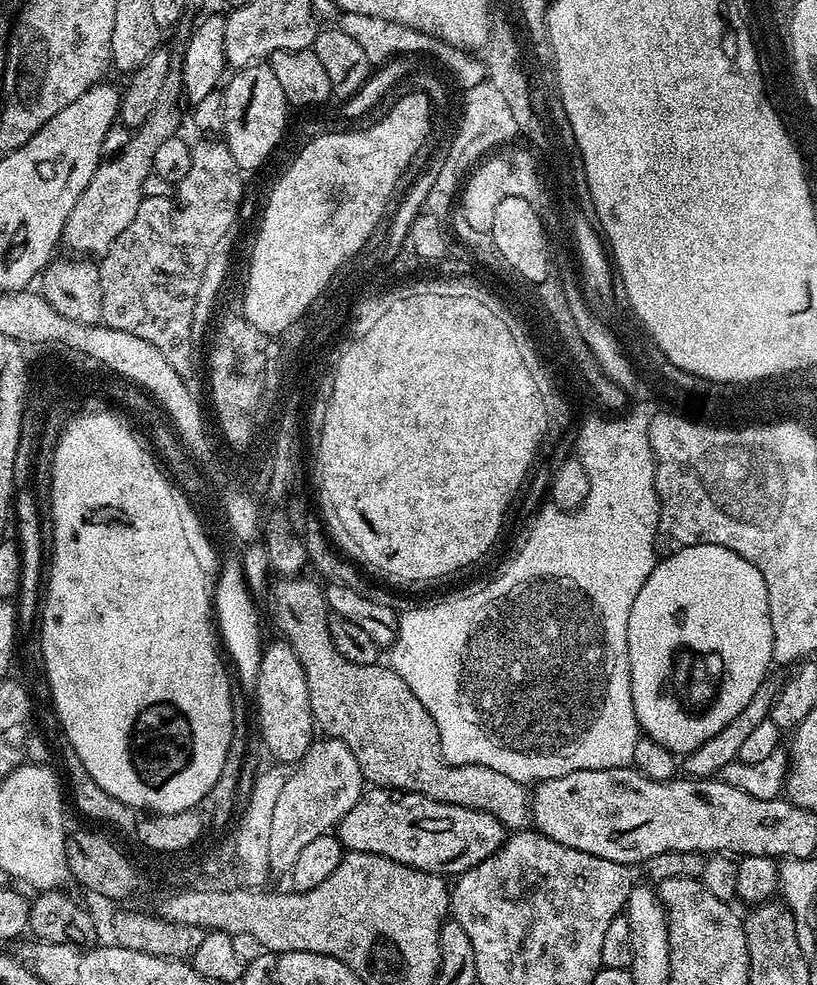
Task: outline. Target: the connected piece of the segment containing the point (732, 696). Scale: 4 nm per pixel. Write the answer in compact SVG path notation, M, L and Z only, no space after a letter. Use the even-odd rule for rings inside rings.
M686 544L675 549L668 557L661 559L655 570L646 578L642 590L638 590L638 598L634 598L634 607L630 609L630 626L626 626L626 646L628 647L628 669L630 670L630 686L634 698L634 714L640 723L641 733L647 739L666 746L672 753L687 754L702 746L713 738L724 726L734 722L738 714L746 708L754 692L766 683L764 676L768 667L773 667L772 658L772 623L768 609L766 582L762 574L746 558L734 554L734 550L726 550L726 546L713 544Z

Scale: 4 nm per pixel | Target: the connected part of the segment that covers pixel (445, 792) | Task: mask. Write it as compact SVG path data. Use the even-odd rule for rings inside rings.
M280 578L271 585L270 601L272 600L272 616L276 619L276 624L280 627L279 635L288 641L288 645L294 650L294 654L298 654L298 662L302 662L302 670L306 674L306 690L310 694L310 710L312 711L312 719L315 727L320 728L325 737L331 739L340 739L350 748L354 758L358 758L358 766L362 770L365 781L369 785L378 788L394 788L402 792L417 792L423 796L434 798L438 802L446 802L454 806L466 806L470 810L482 810L494 814L494 818L498 818L498 822L504 824L508 830L528 830L533 827L532 821L532 798L529 789L520 781L510 778L506 774L498 774L498 770L490 770L490 766L478 766L477 764L450 764L444 759L444 755L440 752L440 732L436 729L434 718L430 718L430 714L426 710L426 706L422 706L422 702L418 702L418 698L414 694L414 690L410 690L410 686L406 686L406 682L397 672L387 663L377 662L374 664L359 664L358 662L350 662L342 654L338 654L338 650L334 646L334 638L330 638L330 622L328 621L330 609L327 600L324 599L324 588L316 585L312 580L304 580L305 578Z

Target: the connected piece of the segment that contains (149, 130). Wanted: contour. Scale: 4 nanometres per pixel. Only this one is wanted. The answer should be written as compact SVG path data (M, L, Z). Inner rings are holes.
M173 66L166 74L166 82L162 86L162 94L158 94L158 103L154 110L142 122L142 126L131 133L132 136L125 146L124 152L117 156L101 159L98 170L94 170L94 178L90 178L86 190L78 202L74 202L74 210L70 210L70 218L64 223L62 237L63 247L68 247L72 254L79 254L84 258L99 258L130 226L134 214L138 214L138 206L144 200L144 183L148 176L153 175L152 163L160 152L160 147L180 128L180 112L176 107L182 101L182 85L180 83L180 69Z

